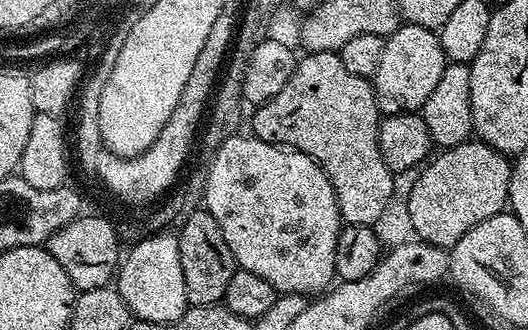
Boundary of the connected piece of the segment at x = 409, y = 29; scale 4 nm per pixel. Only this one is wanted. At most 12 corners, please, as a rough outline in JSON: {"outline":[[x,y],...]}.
{"outline":[[402,23],[371,78],[382,114],[415,113],[446,67],[440,36]]}

